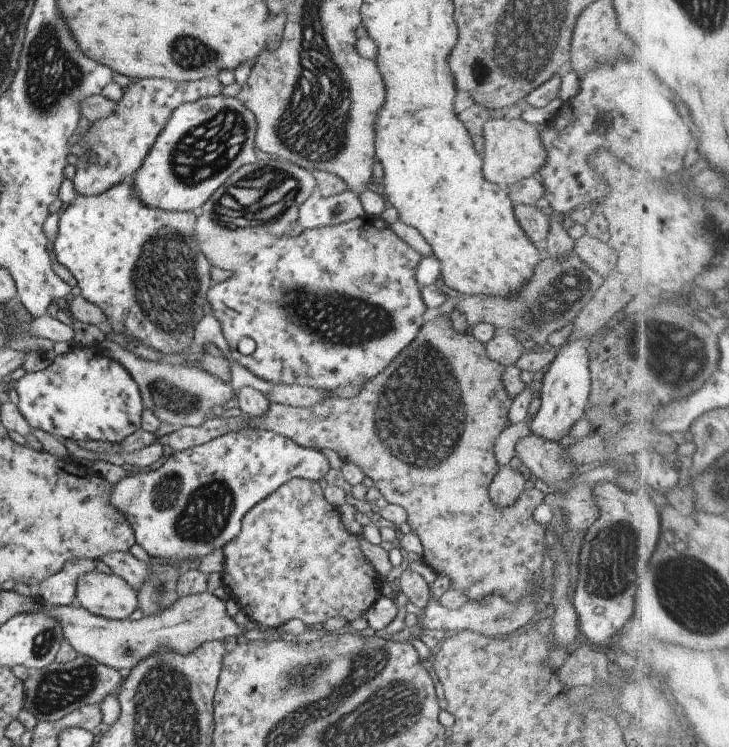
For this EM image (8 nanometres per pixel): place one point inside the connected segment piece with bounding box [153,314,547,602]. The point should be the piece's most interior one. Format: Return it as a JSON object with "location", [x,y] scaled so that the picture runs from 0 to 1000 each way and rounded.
{"location":[579,576]}

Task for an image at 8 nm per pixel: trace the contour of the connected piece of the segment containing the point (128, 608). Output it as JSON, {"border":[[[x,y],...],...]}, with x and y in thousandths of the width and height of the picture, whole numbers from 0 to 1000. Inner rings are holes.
{"border":[[[122,766],[106,774],[103,801],[122,822],[147,830],[171,830],[189,814],[187,793],[163,771]]]}

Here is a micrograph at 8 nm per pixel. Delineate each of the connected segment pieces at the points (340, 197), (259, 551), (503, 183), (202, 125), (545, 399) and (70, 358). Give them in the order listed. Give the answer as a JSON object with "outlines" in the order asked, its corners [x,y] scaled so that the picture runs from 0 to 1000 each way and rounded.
{"outlines":[[[[476,253],[449,264],[431,257],[410,276],[409,286],[407,297],[417,308],[457,303],[501,288],[490,262]]],[[[399,640],[394,645],[388,645],[380,656],[374,656],[373,661],[364,664],[361,669],[353,672],[343,683],[339,683],[329,697],[329,710],[325,718],[320,723],[314,723],[305,736],[306,744],[306,763],[303,763],[303,784],[309,790],[313,801],[320,803],[328,811],[328,817],[333,819],[343,830],[343,835],[351,838],[353,835],[366,838],[369,841],[379,841],[394,831],[405,829],[412,830],[418,835],[418,841],[424,837],[443,835],[447,830],[457,826],[466,826],[473,831],[473,841],[477,839],[479,833],[492,827],[495,822],[499,822],[514,803],[523,798],[523,778],[514,768],[514,763],[506,758],[506,752],[499,747],[499,743],[492,735],[492,726],[490,720],[476,712],[468,701],[468,691],[462,679],[454,677],[449,669],[446,669],[440,653],[438,653],[435,645],[413,640]]],[[[715,158],[693,162],[671,159],[663,166],[663,201],[657,203],[663,238],[684,252],[698,252],[706,244],[730,237],[737,225],[748,217],[748,201],[742,195],[734,167],[717,163]]],[[[299,127],[240,142],[188,233],[180,238],[188,270],[232,284],[266,282],[265,278],[273,278],[314,233],[320,233],[331,220],[350,214],[347,179],[347,153],[342,153],[325,131]]],[[[791,452],[791,455],[781,455],[767,465],[750,498],[745,501],[742,519],[735,529],[734,546],[724,565],[731,582],[764,593],[772,584],[778,585],[781,573],[797,560],[809,517],[808,459],[809,455]]],[[[100,463],[95,471],[77,474],[74,482],[58,495],[37,498],[21,514],[21,544],[43,574],[63,577],[73,586],[151,592],[165,596],[166,590],[192,574],[193,533],[188,514],[180,509],[177,498],[147,479],[139,466],[111,466]]]]}

